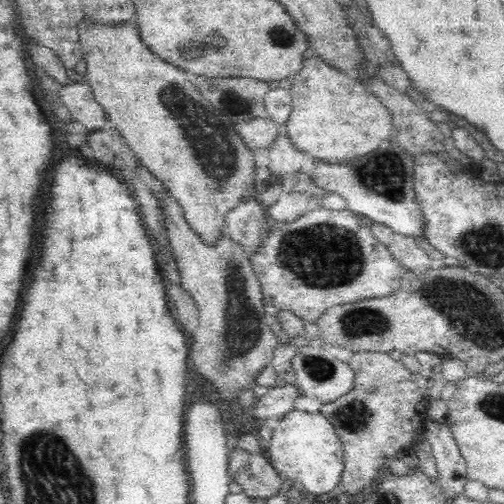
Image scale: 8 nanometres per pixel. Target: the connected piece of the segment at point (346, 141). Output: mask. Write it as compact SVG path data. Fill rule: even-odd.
M315 54L304 60L302 68L290 78L293 81L289 88L293 102L292 110L281 129L303 156L308 154L316 162L327 166L348 166L377 150L384 140L393 138L392 118L388 110L380 104L376 96L366 94L366 90L362 88L364 82L359 78L332 69Z

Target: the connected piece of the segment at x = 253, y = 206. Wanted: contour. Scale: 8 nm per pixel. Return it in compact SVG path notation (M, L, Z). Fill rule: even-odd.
M255 198L228 213L228 236L240 246L260 246L261 238L269 231L265 212Z

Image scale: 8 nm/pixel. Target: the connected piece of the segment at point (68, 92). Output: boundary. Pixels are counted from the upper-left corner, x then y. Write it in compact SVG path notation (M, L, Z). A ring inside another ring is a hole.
M73 83L59 92L61 101L68 106L71 119L83 124L91 131L104 129L106 117L102 107L94 100L92 89L85 84Z

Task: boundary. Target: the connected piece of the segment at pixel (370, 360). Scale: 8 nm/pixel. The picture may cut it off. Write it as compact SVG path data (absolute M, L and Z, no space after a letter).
M355 352L348 363L356 373L354 390L334 402L324 403L321 413L329 418L342 441L344 453L344 470L340 478L342 490L348 496L357 496L358 500L360 494L375 487L390 471L386 462L398 460L398 456L402 457L402 453L411 449L414 439L425 433L425 420L429 416L427 413L429 398L426 394L428 380L419 372L412 374L400 360L395 361L387 352Z

